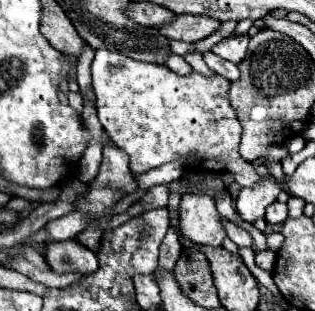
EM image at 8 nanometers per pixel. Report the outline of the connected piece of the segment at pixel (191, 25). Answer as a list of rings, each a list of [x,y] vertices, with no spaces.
[[[178,16],[170,28],[158,28],[170,40],[184,40],[184,42],[198,42],[208,38],[216,30],[220,30],[222,22],[212,16]]]

